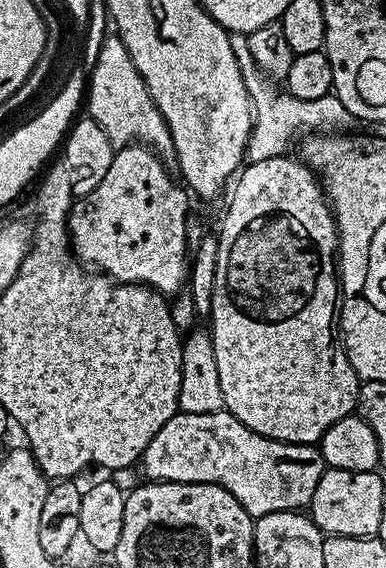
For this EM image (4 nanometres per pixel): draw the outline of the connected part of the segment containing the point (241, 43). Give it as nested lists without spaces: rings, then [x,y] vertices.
[[[232,32],[229,33],[229,38],[230,48],[238,61],[247,94],[252,100],[253,124],[245,152],[245,159],[249,163],[285,155],[290,150],[288,149],[290,144],[298,137],[301,139],[307,134],[336,134],[341,130],[351,129],[348,127],[354,124],[354,118],[346,110],[346,106],[342,106],[342,102],[335,94],[313,100],[294,98],[271,76],[266,75],[254,61],[254,56],[250,53],[247,33]]]

